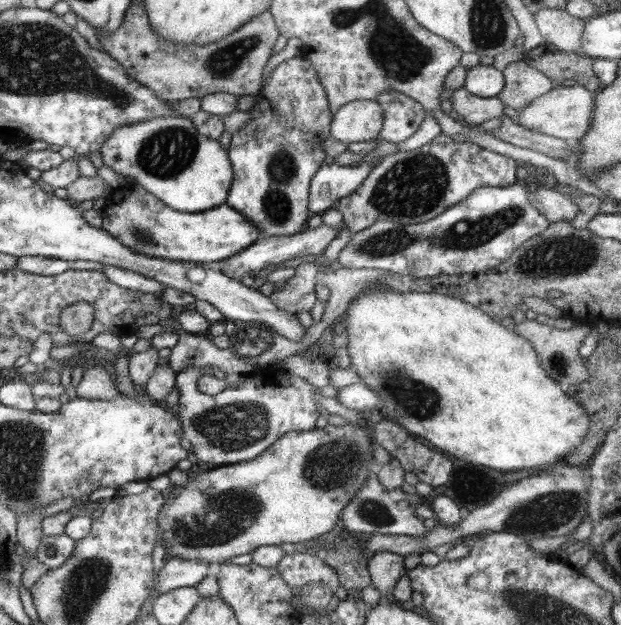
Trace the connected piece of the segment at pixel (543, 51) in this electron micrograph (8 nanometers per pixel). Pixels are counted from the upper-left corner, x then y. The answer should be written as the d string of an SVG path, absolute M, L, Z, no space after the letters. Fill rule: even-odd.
M544 43L525 52L523 59L528 65L542 71L552 81L554 88L564 85L564 81L574 81L590 92L597 92L604 87L596 77L594 59L591 57L568 53Z

